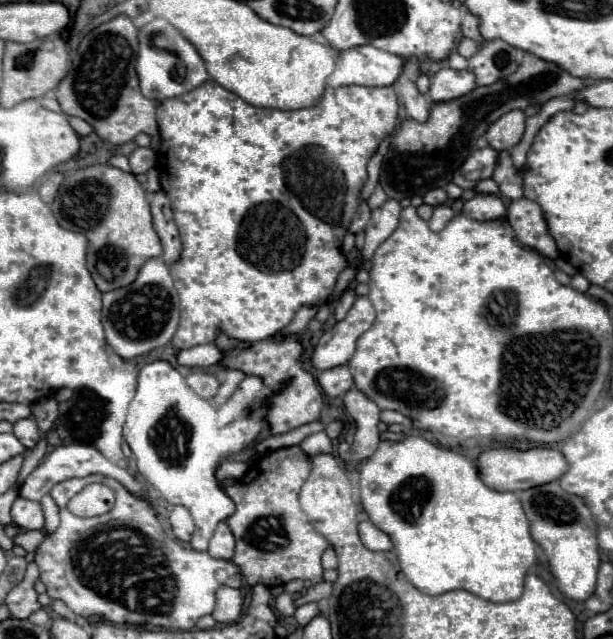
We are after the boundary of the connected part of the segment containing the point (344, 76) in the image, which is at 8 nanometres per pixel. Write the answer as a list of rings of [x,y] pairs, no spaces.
[[[363,45],[341,51],[335,61],[335,71],[327,77],[327,85],[367,85],[367,87],[385,87],[393,85],[403,67],[403,59],[391,53],[385,53],[377,47]]]

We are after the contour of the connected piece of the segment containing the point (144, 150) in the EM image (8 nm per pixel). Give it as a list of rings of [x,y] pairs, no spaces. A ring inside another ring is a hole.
[[[137,147],[137,149],[129,155],[131,171],[133,171],[135,175],[147,173],[151,167],[155,167],[155,159],[157,159],[155,149],[151,149],[151,147]]]

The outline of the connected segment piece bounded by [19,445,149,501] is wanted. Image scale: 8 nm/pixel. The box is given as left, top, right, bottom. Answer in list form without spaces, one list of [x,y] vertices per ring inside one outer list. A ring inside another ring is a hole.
[[[61,445],[61,447],[55,447],[55,449],[43,459],[43,463],[27,477],[27,481],[23,483],[19,495],[25,497],[25,499],[31,499],[31,501],[39,501],[43,495],[49,493],[49,489],[51,489],[55,483],[61,483],[61,481],[65,481],[65,479],[69,479],[69,477],[87,477],[87,475],[91,475],[91,473],[99,473],[99,475],[111,477],[111,479],[119,481],[119,483],[121,483],[129,493],[133,493],[135,497],[141,497],[141,499],[145,499],[145,501],[149,501],[149,495],[147,495],[147,491],[143,489],[143,485],[141,485],[141,481],[139,481],[137,477],[133,477],[127,469],[123,469],[123,467],[111,463],[107,457],[103,457],[97,449],[93,449],[93,447],[89,447],[89,445]]]

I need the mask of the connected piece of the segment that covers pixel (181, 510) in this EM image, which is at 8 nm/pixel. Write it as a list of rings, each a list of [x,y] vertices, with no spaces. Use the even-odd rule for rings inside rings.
[[[175,507],[173,513],[171,513],[171,517],[169,517],[169,521],[171,521],[175,537],[179,541],[183,541],[183,543],[189,543],[191,535],[193,535],[193,529],[195,529],[191,513],[185,507]]]

